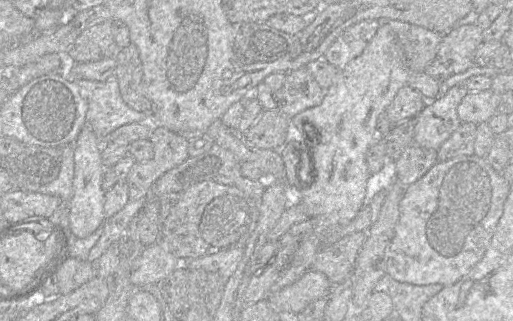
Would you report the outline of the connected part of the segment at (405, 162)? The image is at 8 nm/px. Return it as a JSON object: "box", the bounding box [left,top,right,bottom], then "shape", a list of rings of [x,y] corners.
{"box":[395,144,438,186],"shape":[[[412,144],[395,161],[397,180],[410,186],[423,177],[438,162],[437,150]]]}

